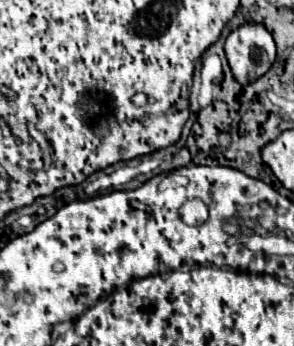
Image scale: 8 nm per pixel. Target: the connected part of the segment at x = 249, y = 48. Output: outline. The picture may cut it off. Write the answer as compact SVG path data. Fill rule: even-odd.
M246 23L234 29L226 39L226 59L238 79L246 85L264 75L276 57L276 45L262 23Z

